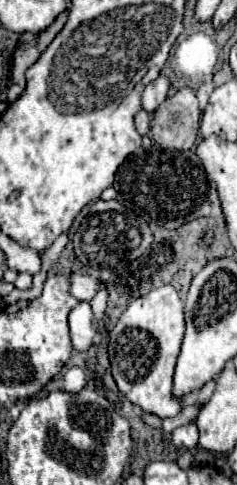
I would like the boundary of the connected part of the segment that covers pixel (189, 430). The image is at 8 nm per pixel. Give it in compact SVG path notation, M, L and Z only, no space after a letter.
M194 423L184 425L184 427L176 427L172 431L172 443L176 449L194 451L198 447L198 427Z

